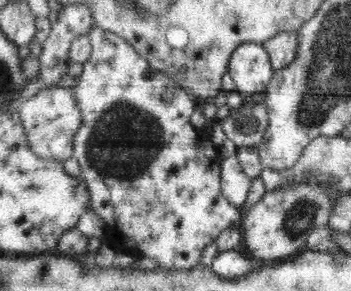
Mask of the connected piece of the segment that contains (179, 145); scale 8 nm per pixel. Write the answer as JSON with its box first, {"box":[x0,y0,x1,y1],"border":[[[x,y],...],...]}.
{"box":[73,28,242,270],"border":[[[92,28],[88,34],[91,42],[90,58],[83,64],[82,74],[77,78],[76,86],[74,87],[74,99],[82,111],[82,126],[77,130],[73,140],[73,157],[81,166],[80,177],[87,184],[87,189],[90,195],[90,206],[99,218],[105,222],[105,231],[103,241],[114,249],[114,251],[129,253],[135,258],[150,257],[158,263],[158,268],[161,270],[194,270],[200,262],[203,250],[206,246],[212,245],[218,235],[226,229],[240,229],[242,222],[242,214],[240,208],[228,202],[228,199],[222,195],[221,189],[221,172],[219,165],[208,162],[212,156],[206,156],[206,150],[200,148],[200,140],[206,138],[202,130],[190,125],[188,122],[194,108],[198,106],[199,101],[192,95],[189,95],[183,88],[170,77],[161,73],[159,70],[153,69],[146,59],[140,56],[124,38],[120,35],[108,32],[103,28]]]}

